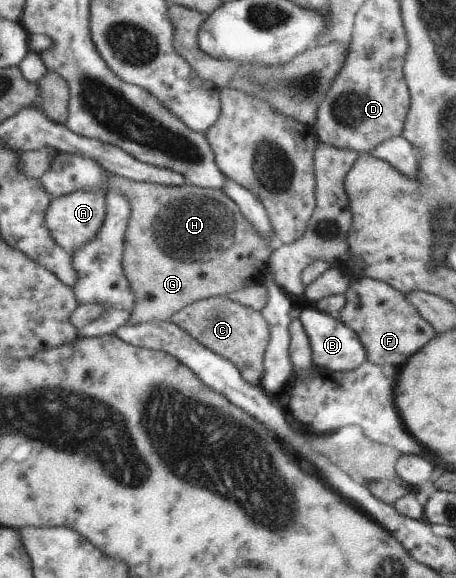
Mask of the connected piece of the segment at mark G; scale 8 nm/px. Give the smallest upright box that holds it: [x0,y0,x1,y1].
[108,174,226,324]

